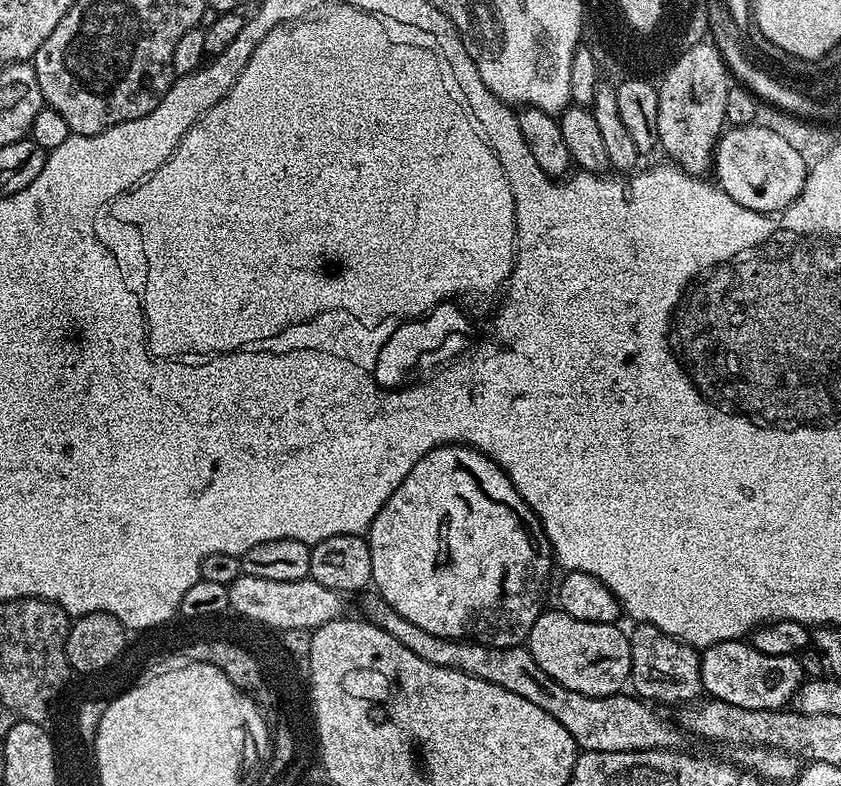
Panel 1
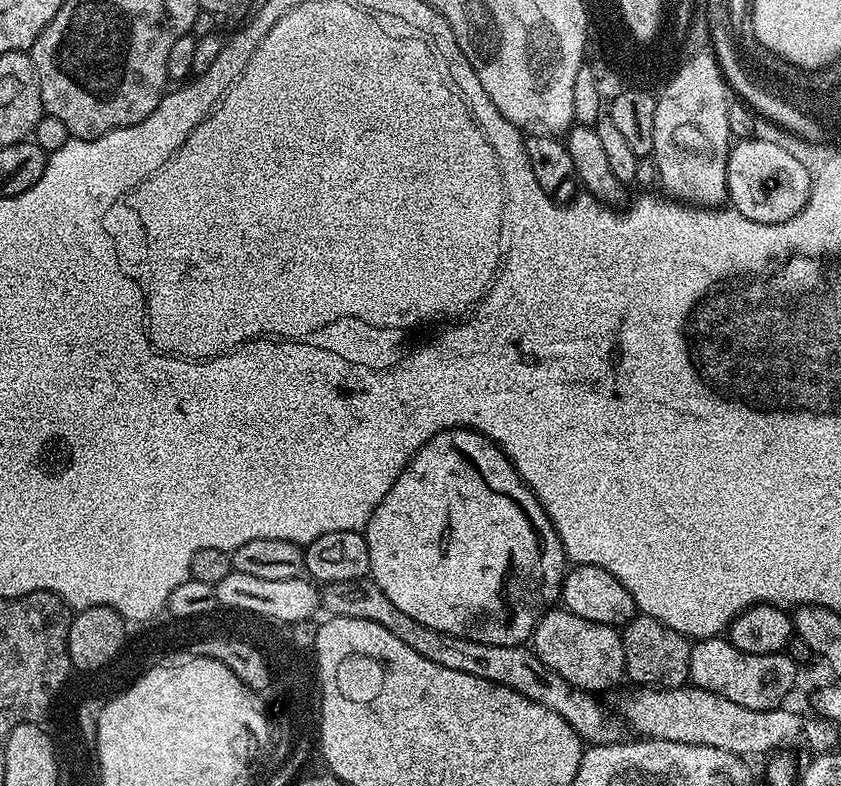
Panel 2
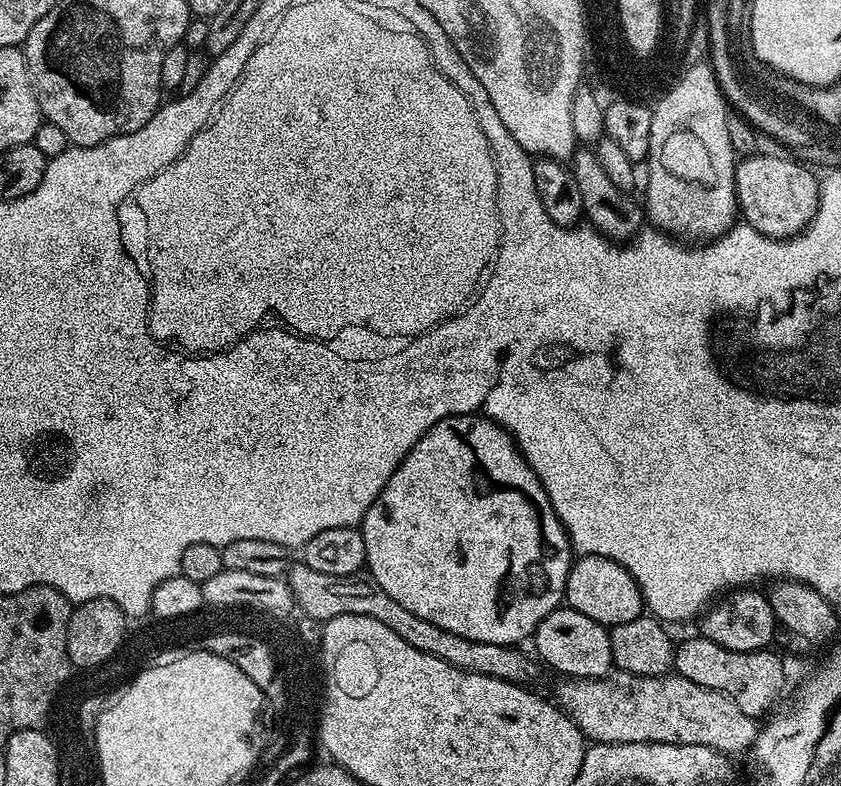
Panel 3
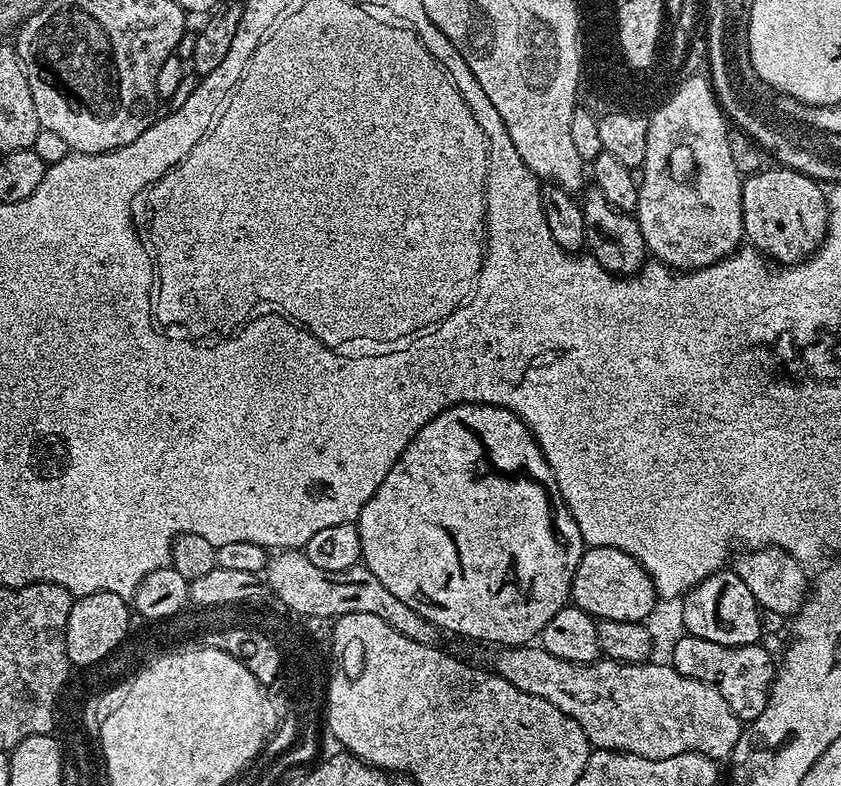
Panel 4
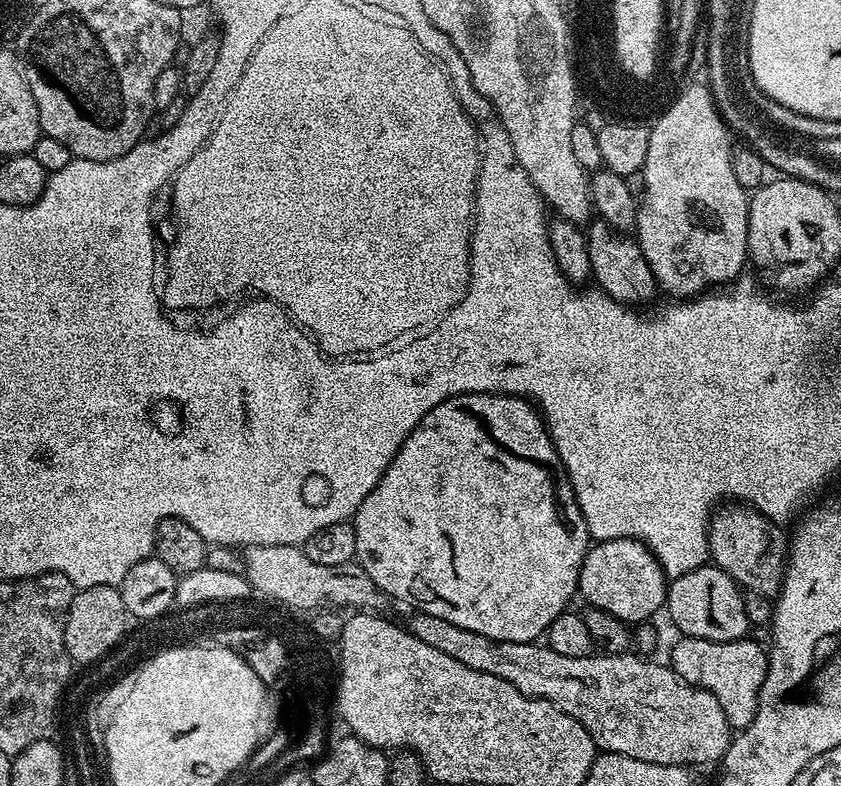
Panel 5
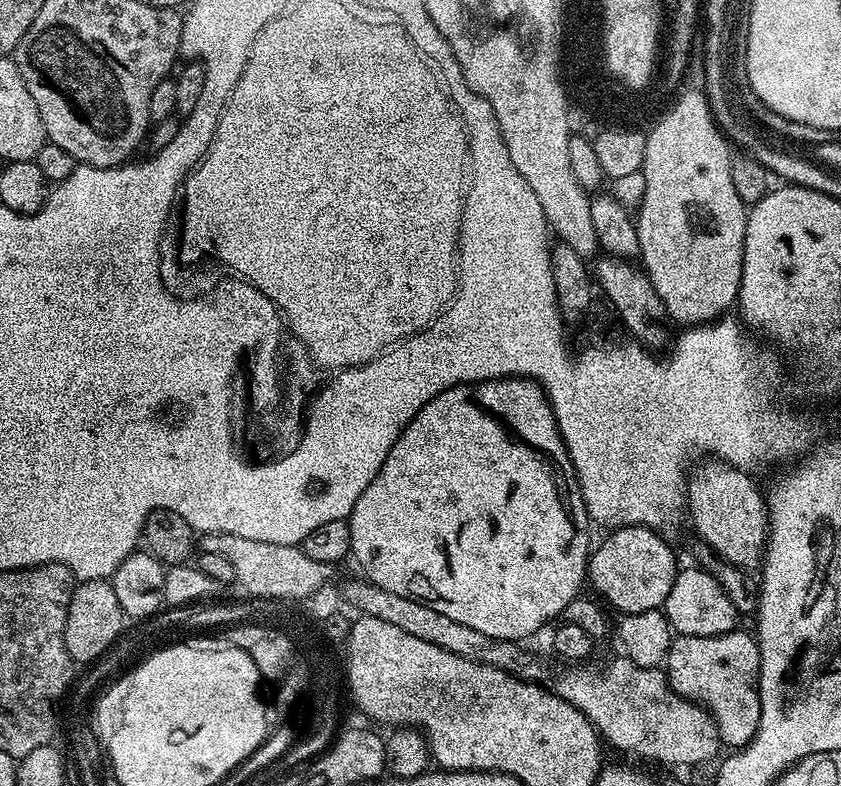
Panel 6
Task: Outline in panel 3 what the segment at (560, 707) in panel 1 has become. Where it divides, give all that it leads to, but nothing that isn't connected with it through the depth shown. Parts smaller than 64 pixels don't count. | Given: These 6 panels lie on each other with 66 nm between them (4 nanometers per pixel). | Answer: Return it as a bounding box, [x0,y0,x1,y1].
[286,562,537,685]

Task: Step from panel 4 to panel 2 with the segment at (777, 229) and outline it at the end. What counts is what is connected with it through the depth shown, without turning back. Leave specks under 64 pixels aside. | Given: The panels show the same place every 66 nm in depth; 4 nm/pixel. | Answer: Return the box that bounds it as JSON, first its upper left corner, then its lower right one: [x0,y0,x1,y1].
[728,139,814,224]

